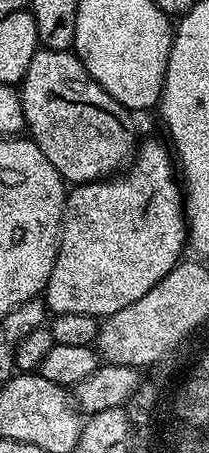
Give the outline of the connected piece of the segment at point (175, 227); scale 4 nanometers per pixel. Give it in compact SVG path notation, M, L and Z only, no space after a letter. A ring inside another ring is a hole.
M149 140L138 147L127 173L100 182L76 185L65 198L65 218L61 222L61 244L43 299L50 313L87 314L104 318L143 298L182 259L187 248L187 221L183 188L175 171L168 143Z

